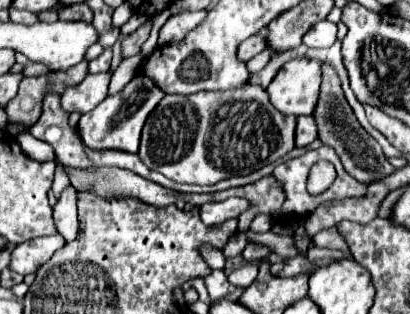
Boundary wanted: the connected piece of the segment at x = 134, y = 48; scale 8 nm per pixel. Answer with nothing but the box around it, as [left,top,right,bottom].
[122,22,152,58]

